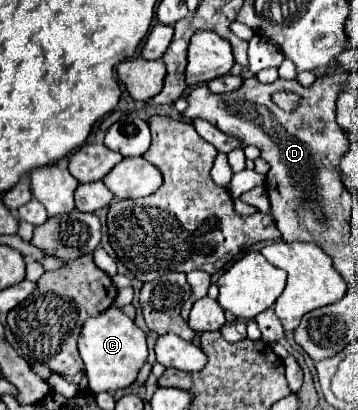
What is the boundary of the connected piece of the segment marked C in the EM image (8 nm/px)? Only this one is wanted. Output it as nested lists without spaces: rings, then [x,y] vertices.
[[[107,308],[103,314],[89,318],[83,324],[79,336],[79,354],[85,362],[85,372],[89,378],[89,386],[94,394],[100,392],[113,393],[127,388],[135,382],[139,370],[147,362],[147,344],[145,332],[119,308]]]

